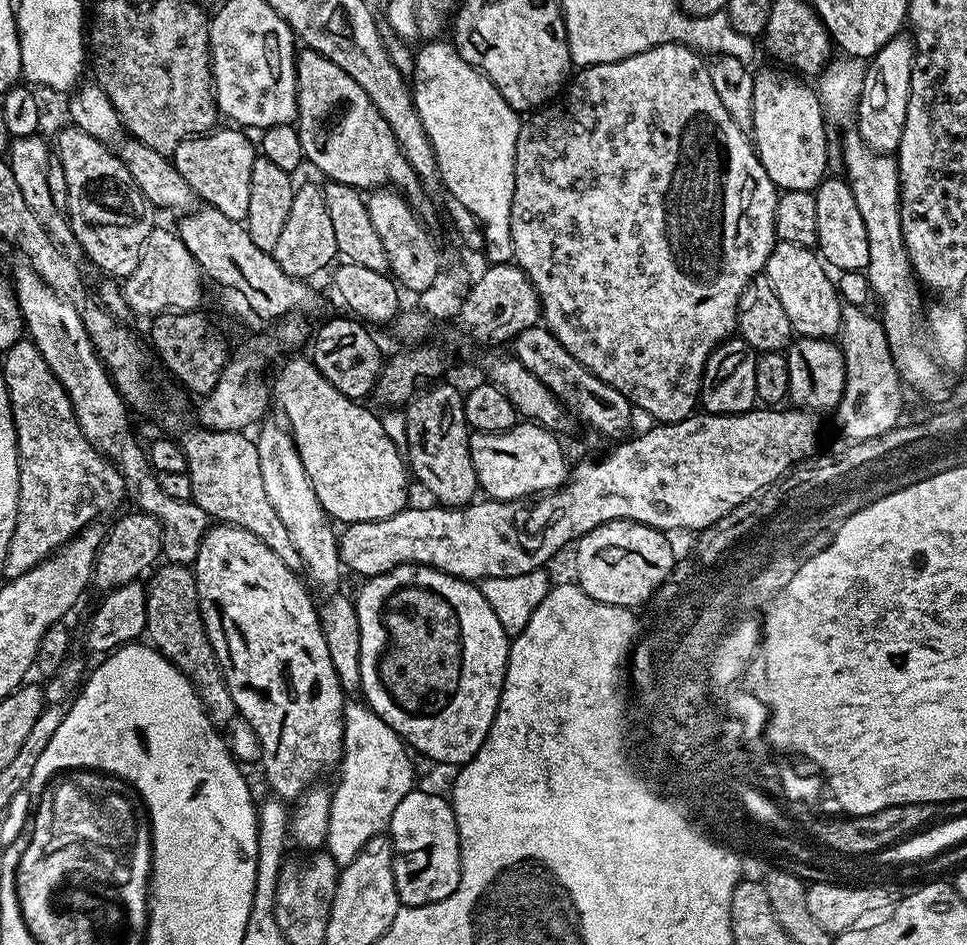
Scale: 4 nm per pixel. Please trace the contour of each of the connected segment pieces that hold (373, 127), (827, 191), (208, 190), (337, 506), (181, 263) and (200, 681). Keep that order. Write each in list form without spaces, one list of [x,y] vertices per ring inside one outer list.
[[[304,48],[296,57],[296,119],[294,121],[298,134],[302,138],[302,150],[304,159],[310,165],[313,164],[322,175],[333,184],[345,184],[357,190],[380,190],[385,186],[391,186],[401,193],[405,200],[417,209],[419,215],[428,218],[432,208],[424,204],[426,189],[419,178],[414,174],[410,162],[402,154],[386,118],[370,102],[370,94],[342,70],[342,66],[334,66],[322,54],[318,54],[313,48]]]
[[[825,177],[823,183],[816,188],[814,198],[818,229],[816,248],[821,259],[838,272],[865,271],[870,260],[869,239],[866,224],[858,211],[858,204],[854,201],[851,185],[843,177]]]
[[[220,126],[183,140],[174,153],[174,163],[178,174],[186,178],[193,193],[199,199],[201,196],[205,205],[222,210],[226,218],[244,222],[250,210],[250,170],[254,170],[258,148],[244,137],[247,135],[239,127],[227,127]]]
[[[307,355],[281,366],[276,381],[271,381],[270,396],[286,415],[300,415],[290,424],[290,431],[308,467],[318,502],[333,521],[341,520],[341,525],[347,526],[390,518],[404,509],[410,469],[402,452],[387,437],[377,413],[330,386]]]
[[[163,226],[150,230],[150,238],[144,243],[144,252],[138,258],[138,266],[123,281],[124,300],[133,313],[155,318],[169,310],[196,310],[200,305],[200,280],[202,273],[198,262],[186,250],[175,231]]]
[[[164,562],[161,565],[161,568],[153,574],[152,581],[147,581],[146,584],[144,609],[147,639],[151,647],[161,652],[192,683],[212,723],[224,726],[227,720],[235,721],[238,713],[234,706],[234,698],[230,698],[230,690],[218,666],[218,658],[210,646],[206,626],[202,622],[196,573],[186,564]]]

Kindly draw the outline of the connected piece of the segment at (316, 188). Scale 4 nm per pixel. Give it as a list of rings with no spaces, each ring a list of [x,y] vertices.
[[[319,183],[299,185],[296,188],[294,202],[290,202],[290,214],[286,217],[286,227],[271,254],[274,262],[278,262],[278,266],[290,274],[290,278],[305,282],[311,281],[311,276],[318,275],[332,259],[337,259],[334,226],[330,222],[324,190]]]

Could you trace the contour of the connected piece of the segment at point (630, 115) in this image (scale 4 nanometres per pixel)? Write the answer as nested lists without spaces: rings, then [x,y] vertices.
[[[659,44],[645,52],[634,54],[630,58],[622,58],[613,64],[589,64],[581,67],[577,72],[580,73],[577,76],[575,73],[567,81],[566,87],[555,100],[543,108],[535,109],[521,123],[520,129],[518,130],[516,169],[514,170],[514,198],[510,206],[510,242],[514,242],[512,260],[524,271],[526,278],[530,280],[534,286],[534,290],[538,294],[543,327],[554,334],[556,341],[580,365],[586,370],[590,370],[598,378],[602,378],[602,382],[614,386],[614,390],[621,392],[639,411],[641,408],[642,411],[649,412],[654,418],[653,421],[662,424],[677,424],[678,421],[684,420],[697,411],[700,379],[704,373],[706,362],[710,358],[713,350],[736,332],[736,311],[738,310],[738,302],[740,301],[742,290],[746,290],[746,286],[750,281],[763,273],[766,262],[772,253],[772,247],[778,242],[776,231],[774,230],[774,214],[776,213],[778,189],[774,182],[770,182],[766,170],[762,170],[762,162],[756,157],[756,149],[750,139],[749,133],[742,131],[736,125],[734,118],[730,118],[730,113],[726,111],[726,106],[722,106],[722,101],[718,99],[718,93],[714,91],[714,82],[710,82],[708,65],[705,57],[701,53],[687,48],[684,44]]]

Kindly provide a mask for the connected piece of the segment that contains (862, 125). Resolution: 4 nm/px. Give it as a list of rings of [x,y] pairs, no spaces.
[[[899,34],[886,42],[886,46],[882,46],[882,50],[878,50],[878,54],[867,61],[864,85],[854,107],[854,130],[874,154],[895,153],[900,144],[902,126],[906,122],[913,55],[913,41],[907,35]]]

